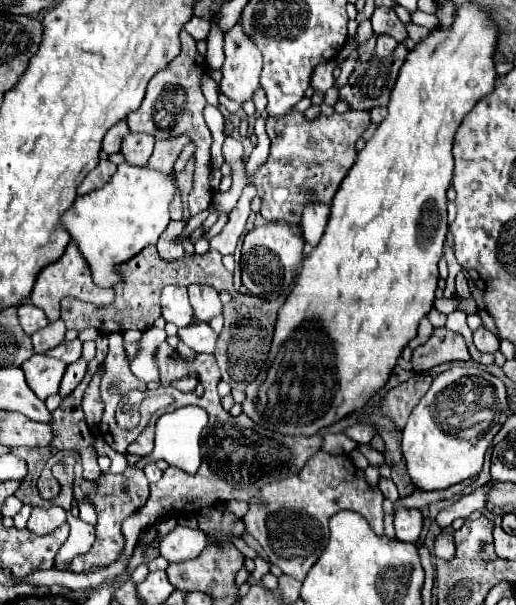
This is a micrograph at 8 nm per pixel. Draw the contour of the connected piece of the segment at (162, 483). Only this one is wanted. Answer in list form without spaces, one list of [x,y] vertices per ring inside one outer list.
[[[162,343],[160,351],[158,351],[158,367],[160,367],[160,379],[162,381],[176,381],[176,379],[182,379],[188,375],[198,375],[198,379],[204,387],[204,395],[194,397],[194,405],[200,405],[206,409],[206,413],[210,417],[208,425],[214,425],[214,427],[208,429],[208,455],[206,455],[204,463],[200,465],[200,471],[194,475],[188,475],[188,473],[182,473],[182,469],[168,467],[164,471],[162,479],[152,485],[152,493],[150,493],[148,503],[122,523],[126,547],[120,555],[120,559],[128,559],[132,555],[142,529],[152,527],[166,513],[176,515],[176,513],[184,511],[184,507],[190,507],[192,503],[194,505],[200,503],[200,507],[220,503],[220,501],[244,501],[248,505],[250,503],[264,505],[262,499],[258,497],[260,487],[264,487],[264,483],[268,483],[268,481],[280,479],[280,473],[282,475],[298,473],[306,465],[306,461],[322,447],[322,435],[288,437],[288,435],[272,433],[268,429],[258,427],[244,413],[240,413],[234,419],[228,411],[224,411],[217,392],[217,385],[221,378],[214,355],[198,353],[192,361],[184,361],[176,353],[176,349],[172,349],[168,343]]]

